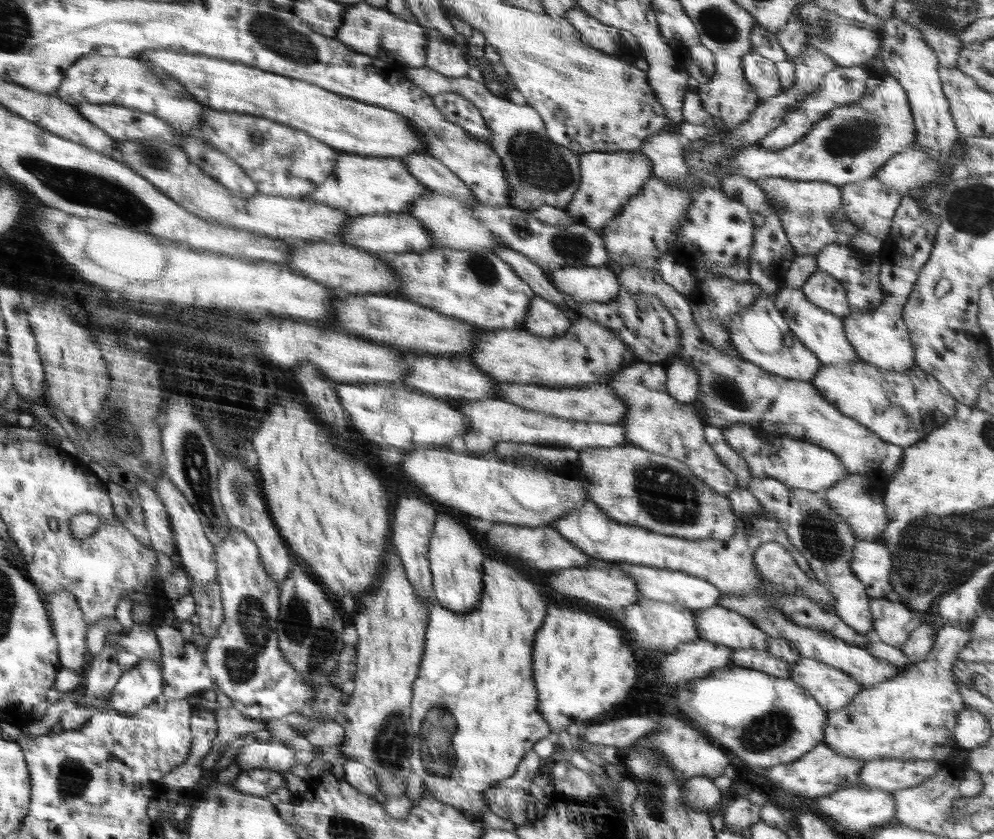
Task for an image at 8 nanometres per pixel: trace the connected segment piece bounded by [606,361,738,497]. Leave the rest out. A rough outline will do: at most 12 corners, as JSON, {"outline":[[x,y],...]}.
{"outline":[[665,365],[621,366],[606,385],[628,405],[626,444],[680,459],[714,493],[738,476],[704,437]]}

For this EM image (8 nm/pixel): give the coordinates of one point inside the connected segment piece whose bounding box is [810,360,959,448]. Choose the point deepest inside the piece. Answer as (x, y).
(902, 408)

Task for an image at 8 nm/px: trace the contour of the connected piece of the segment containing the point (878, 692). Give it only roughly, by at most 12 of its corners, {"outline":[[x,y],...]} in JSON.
{"outline":[[970,625],[828,712],[823,743],[865,762],[942,762],[966,706]]}

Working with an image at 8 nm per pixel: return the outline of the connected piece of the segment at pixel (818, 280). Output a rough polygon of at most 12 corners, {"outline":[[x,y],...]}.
{"outline":[[817,271],[801,286],[805,298],[836,316],[850,314],[846,289]]}

